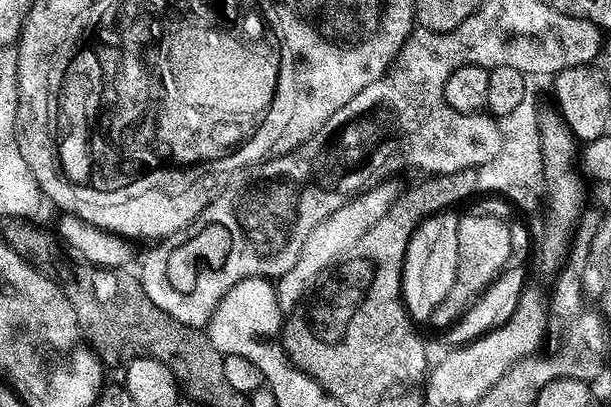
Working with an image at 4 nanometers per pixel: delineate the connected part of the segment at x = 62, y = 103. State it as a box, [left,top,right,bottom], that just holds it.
[57,48,104,184]

